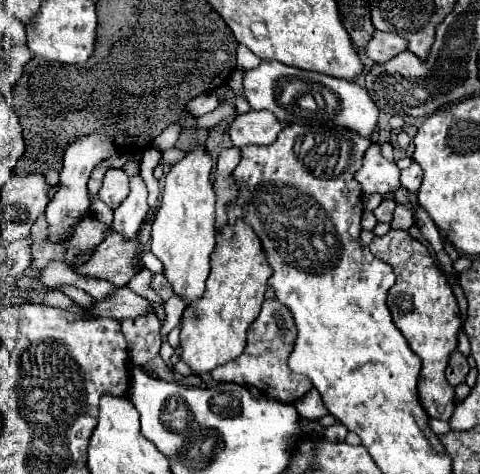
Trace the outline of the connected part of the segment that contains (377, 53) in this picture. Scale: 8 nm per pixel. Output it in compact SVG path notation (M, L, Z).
M375 32L373 38L369 40L369 44L365 46L365 54L373 60L373 62L387 62L393 56L401 54L407 50L407 44L401 36L391 34L391 32Z

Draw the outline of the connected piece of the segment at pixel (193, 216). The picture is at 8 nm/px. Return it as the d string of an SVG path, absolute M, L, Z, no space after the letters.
M199 144L191 146L187 156L177 162L165 178L161 206L155 214L149 250L161 260L163 276L175 296L185 300L185 308L201 300L209 276L209 256L215 248L215 192L211 184L213 160Z

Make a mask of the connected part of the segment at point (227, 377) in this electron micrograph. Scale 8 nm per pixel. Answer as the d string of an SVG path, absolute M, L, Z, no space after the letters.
M277 298L265 300L257 320L253 322L253 326L247 332L247 346L245 346L243 354L227 364L213 368L211 378L217 382L235 382L241 386L243 384L255 386L261 394L265 394L269 398L277 398L283 402L287 400L289 404L293 404L297 398L305 396L313 388L313 384L307 376L293 374L287 366L287 358L293 350L295 338L297 338L297 326L293 326L293 314L289 312L289 308L285 308L285 304L281 304Z

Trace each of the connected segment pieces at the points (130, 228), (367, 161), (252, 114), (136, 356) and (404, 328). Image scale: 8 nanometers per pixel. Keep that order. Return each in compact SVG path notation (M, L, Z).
M141 176L131 178L131 194L127 200L121 202L121 206L115 210L115 218L111 228L115 232L121 232L127 240L137 236L141 222L147 216L147 188Z
M373 144L365 158L363 158L363 168L355 174L355 180L363 186L365 194L379 192L383 196L391 196L399 186L399 168L395 162L387 162L381 156L379 144Z
M249 110L237 114L229 126L229 138L233 146L243 148L247 144L267 146L277 140L277 134L283 130L283 124L273 116L273 112Z
M153 312L137 316L137 320L121 320L121 330L127 338L129 356L133 364L143 366L159 354L161 326L161 320Z
M391 230L385 236L375 236L369 244L369 250L393 266L397 276L395 286L389 290L387 306L391 310L395 326L401 330L409 348L421 358L423 368L419 374L419 396L421 404L427 410L429 418L449 420L455 408L455 390L445 378L445 368L449 364L449 356L457 348L457 336L463 326L459 304L453 296L453 290L447 278L437 268L429 250L415 238L411 238L405 230Z

